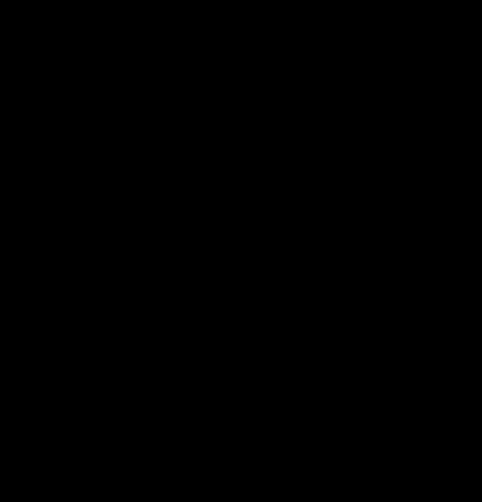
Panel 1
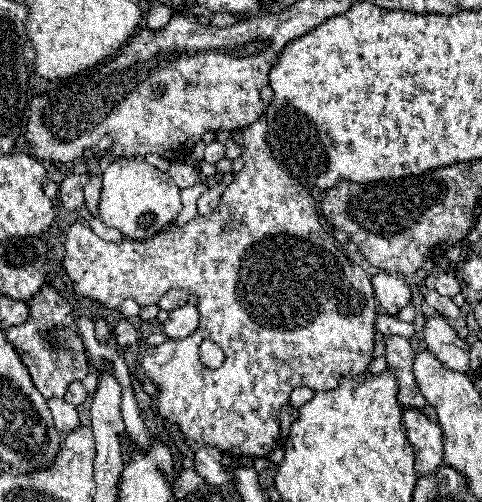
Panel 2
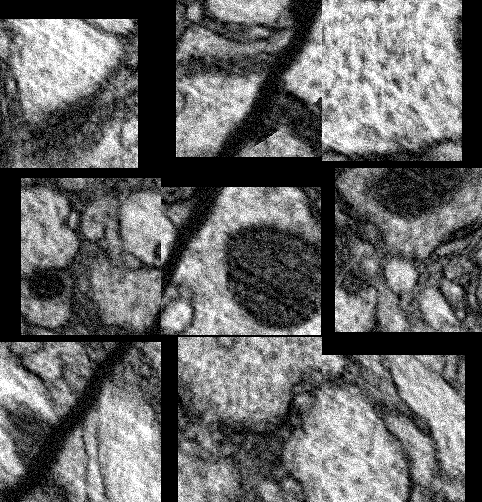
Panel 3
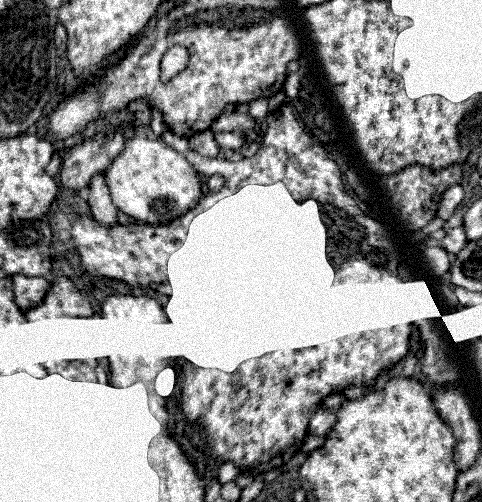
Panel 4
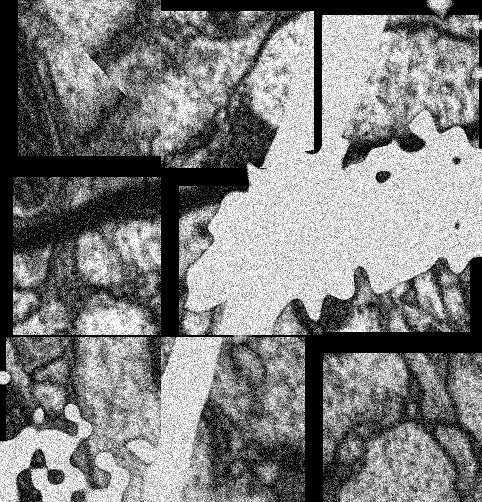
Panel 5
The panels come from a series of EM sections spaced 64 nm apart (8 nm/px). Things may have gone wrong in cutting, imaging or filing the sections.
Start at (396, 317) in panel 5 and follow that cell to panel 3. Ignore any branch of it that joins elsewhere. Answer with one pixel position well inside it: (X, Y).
(395, 326)

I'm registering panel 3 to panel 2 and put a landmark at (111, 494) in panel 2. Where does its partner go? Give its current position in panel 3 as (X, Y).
(101, 467)

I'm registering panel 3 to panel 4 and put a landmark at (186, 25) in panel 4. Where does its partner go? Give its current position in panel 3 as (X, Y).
(181, 71)

